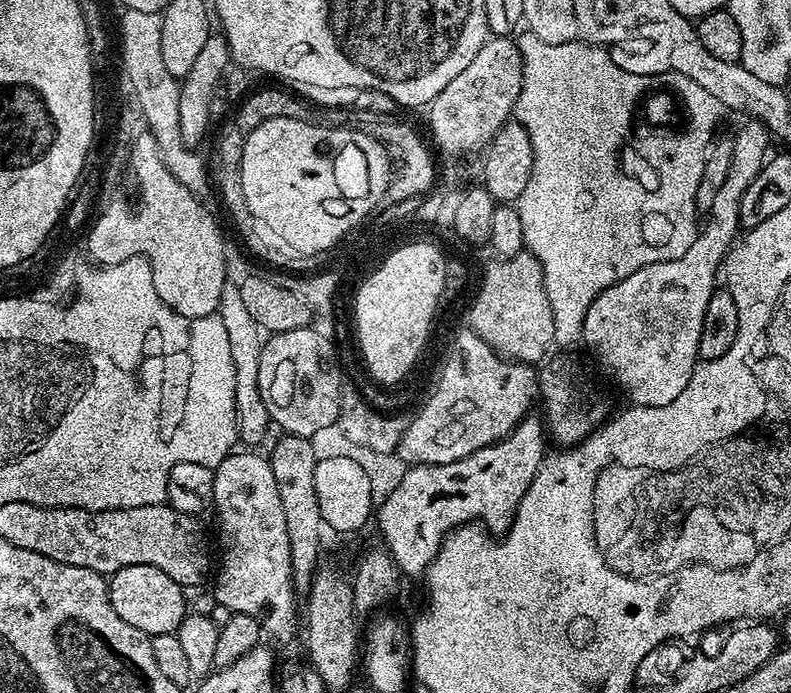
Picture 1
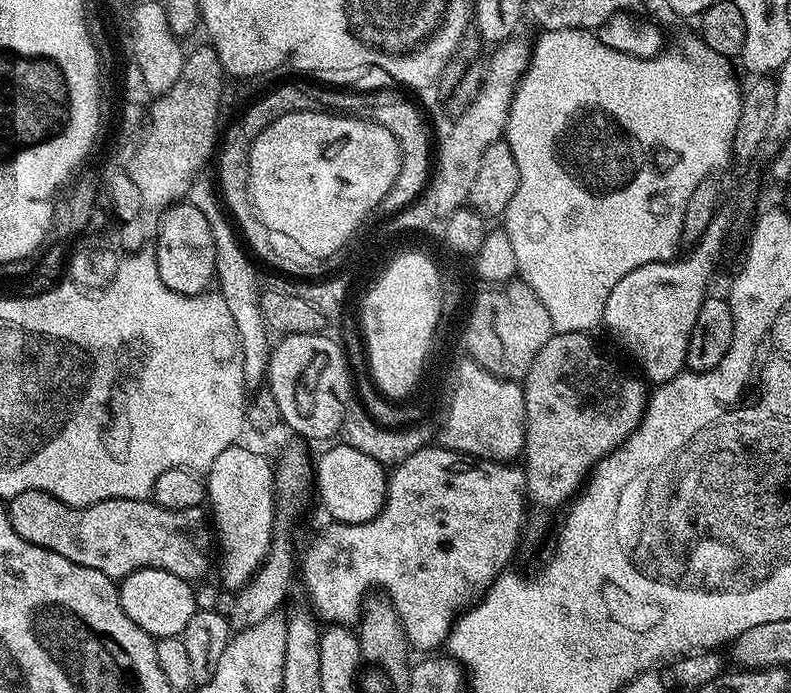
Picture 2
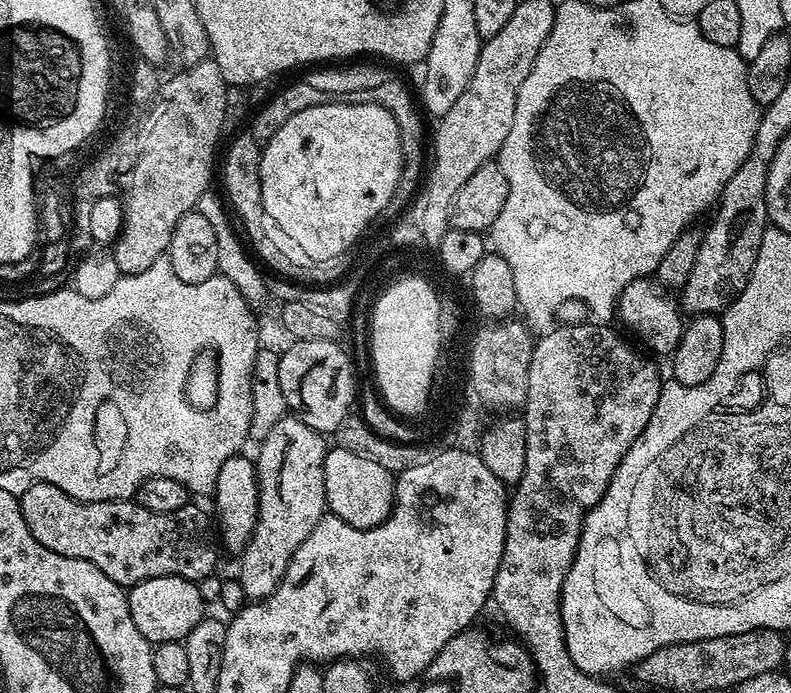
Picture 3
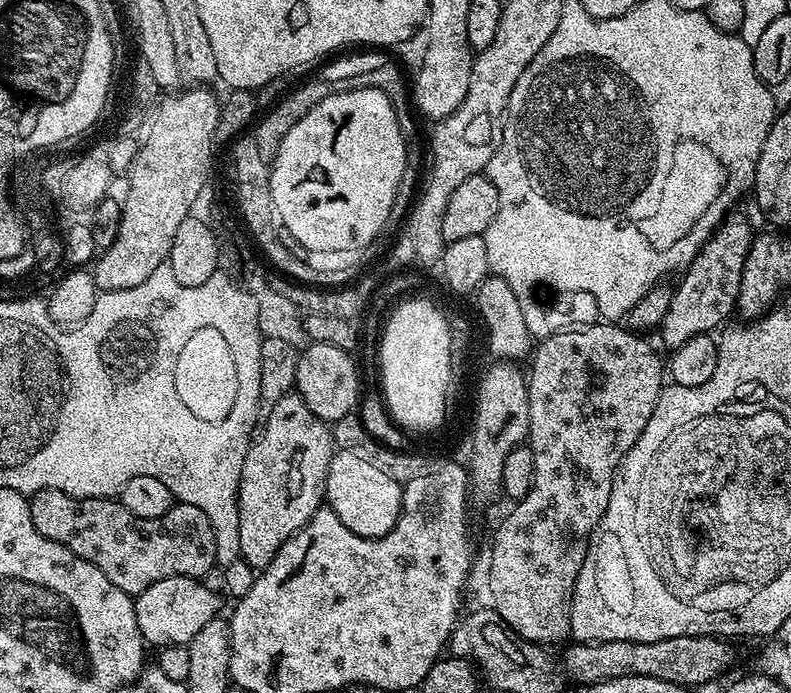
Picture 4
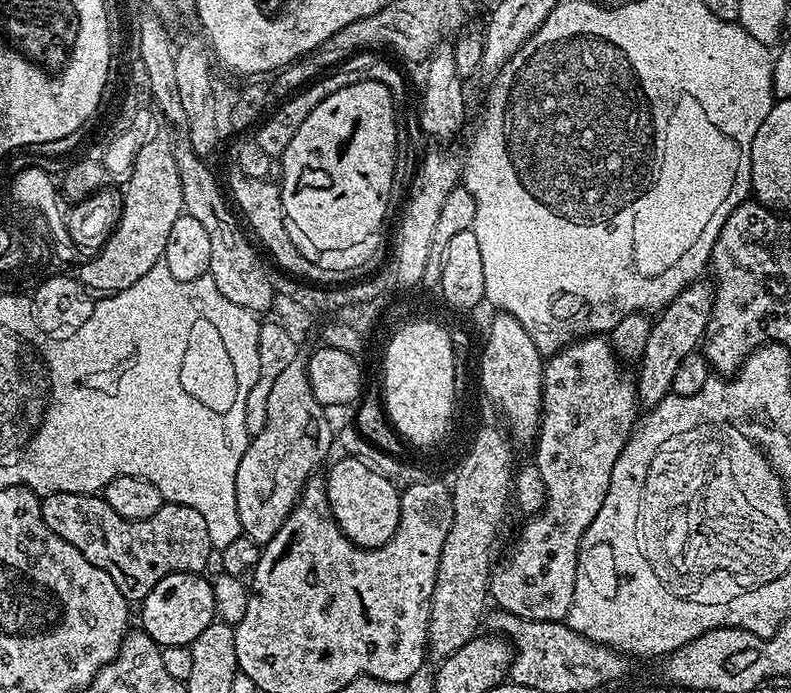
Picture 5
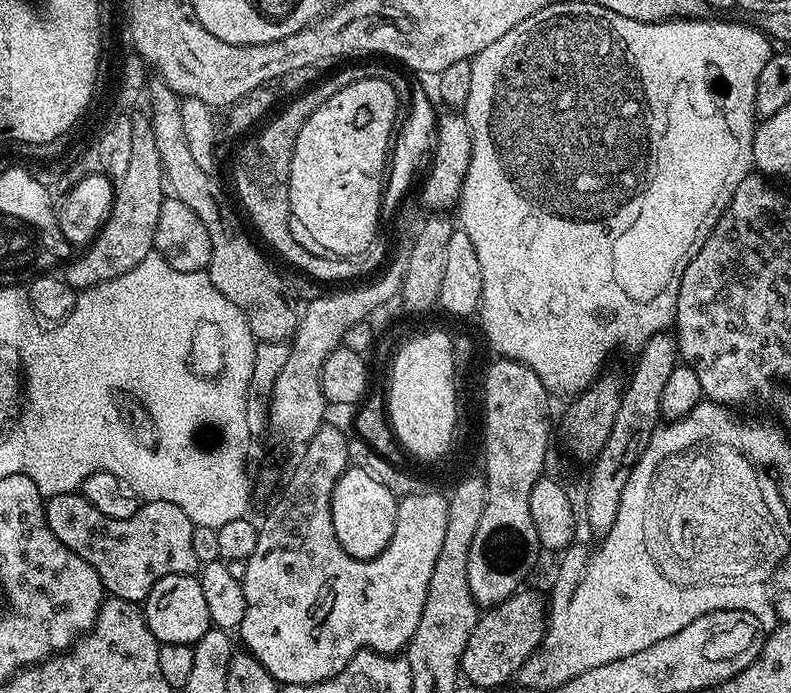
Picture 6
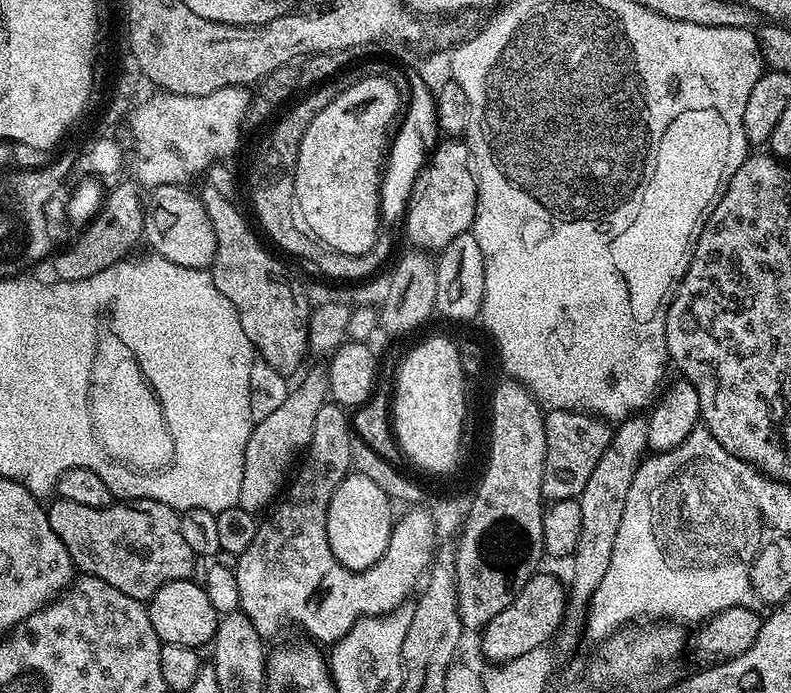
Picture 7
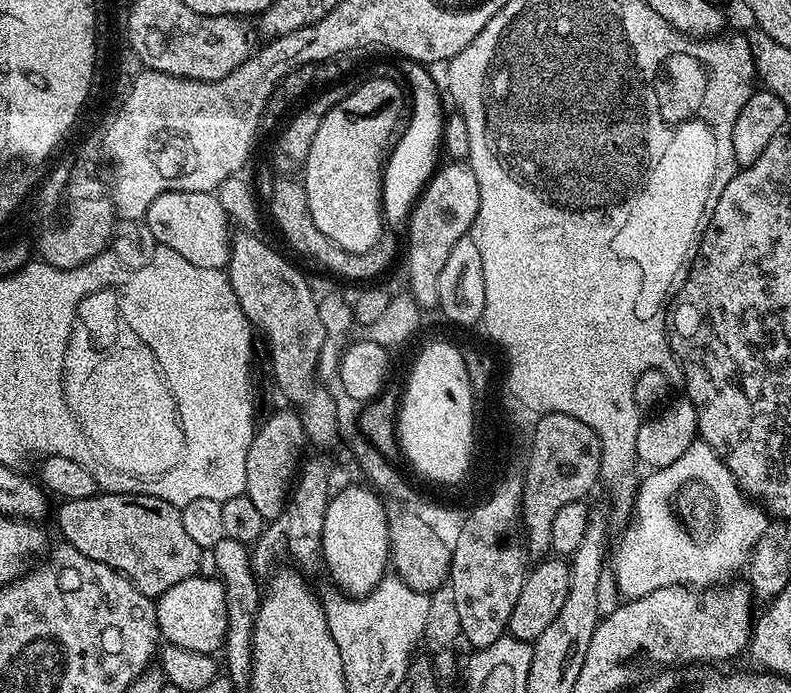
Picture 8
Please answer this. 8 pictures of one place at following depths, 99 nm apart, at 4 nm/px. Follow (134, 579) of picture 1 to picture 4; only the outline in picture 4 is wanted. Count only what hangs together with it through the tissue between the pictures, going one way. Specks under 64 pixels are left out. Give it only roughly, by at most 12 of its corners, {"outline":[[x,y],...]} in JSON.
{"outline":[[171,576],[135,597],[149,645],[188,645],[221,597]]}

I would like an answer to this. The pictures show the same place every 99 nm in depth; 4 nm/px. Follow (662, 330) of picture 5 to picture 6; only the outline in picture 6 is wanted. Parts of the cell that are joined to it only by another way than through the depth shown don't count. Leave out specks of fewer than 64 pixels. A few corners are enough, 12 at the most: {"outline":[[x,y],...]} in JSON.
{"outline":[[675,335],[639,349],[606,446],[591,461],[582,516],[614,526],[630,470],[662,423]]}

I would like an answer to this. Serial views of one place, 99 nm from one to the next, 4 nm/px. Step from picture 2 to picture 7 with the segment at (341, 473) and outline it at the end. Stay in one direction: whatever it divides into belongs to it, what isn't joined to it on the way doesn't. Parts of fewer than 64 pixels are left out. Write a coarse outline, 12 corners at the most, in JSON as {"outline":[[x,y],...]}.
{"outline":[[349,471],[334,490],[326,538],[355,572],[382,558],[393,501]]}

